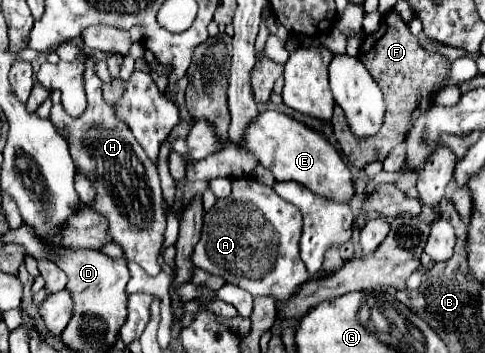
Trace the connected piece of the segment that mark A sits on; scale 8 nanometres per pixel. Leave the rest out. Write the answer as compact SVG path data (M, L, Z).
M251 176L239 178L233 182L233 192L227 198L217 200L213 210L205 214L203 234L195 246L195 266L209 274L221 276L227 284L245 288L253 296L271 296L275 300L289 302L289 298L297 294L299 286L311 278L299 258L301 222L299 210L295 210L295 206L289 202L283 202L283 198L279 198L273 188L259 184Z

